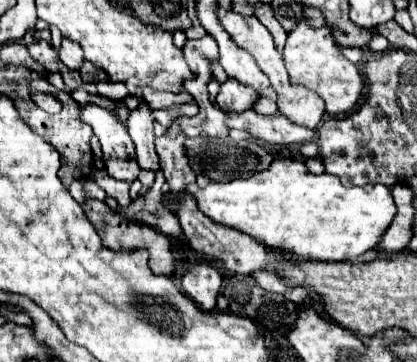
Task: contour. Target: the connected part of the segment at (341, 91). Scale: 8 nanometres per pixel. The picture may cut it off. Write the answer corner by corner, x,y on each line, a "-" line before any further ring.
298,22
294,30
288,32
288,42
284,48
284,64
290,74
290,80
296,84
304,84
312,92
316,92
326,102
326,112
330,116
348,116
352,106
360,100
364,78
356,64
348,62
336,48
332,32
322,28
312,28
306,22

